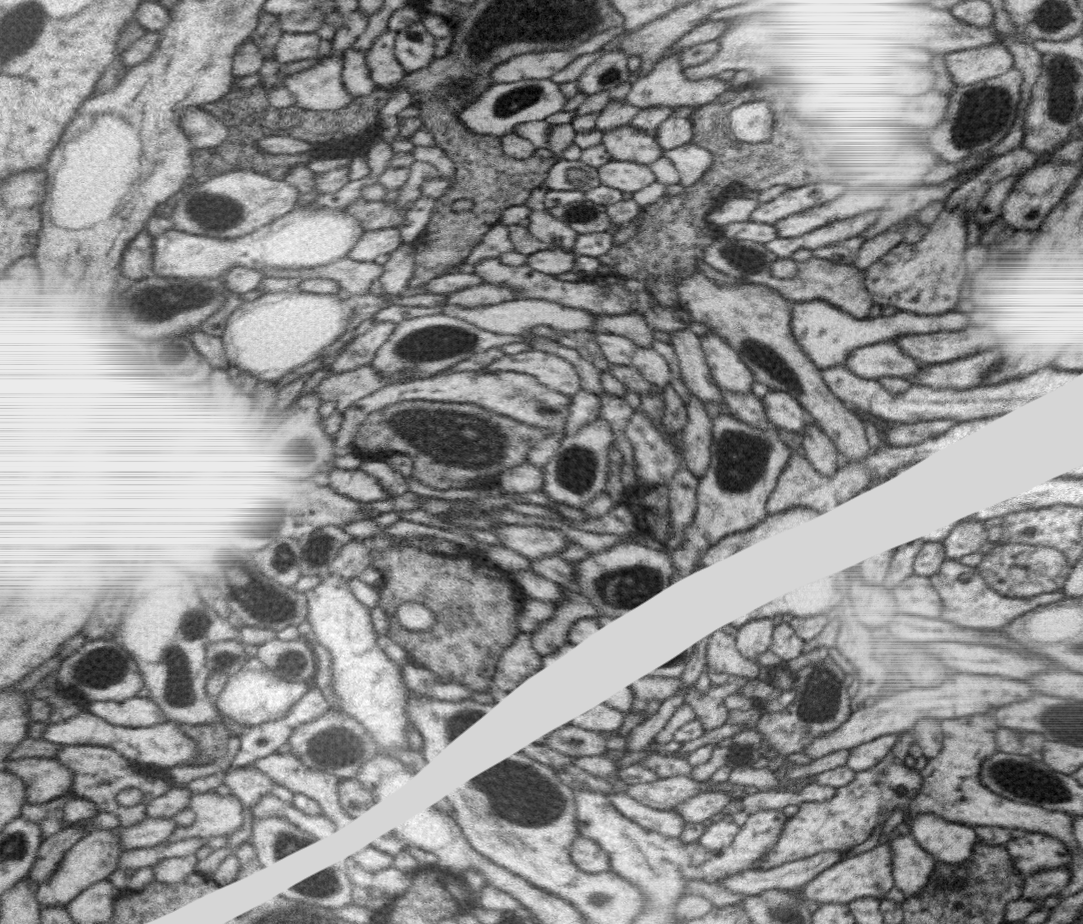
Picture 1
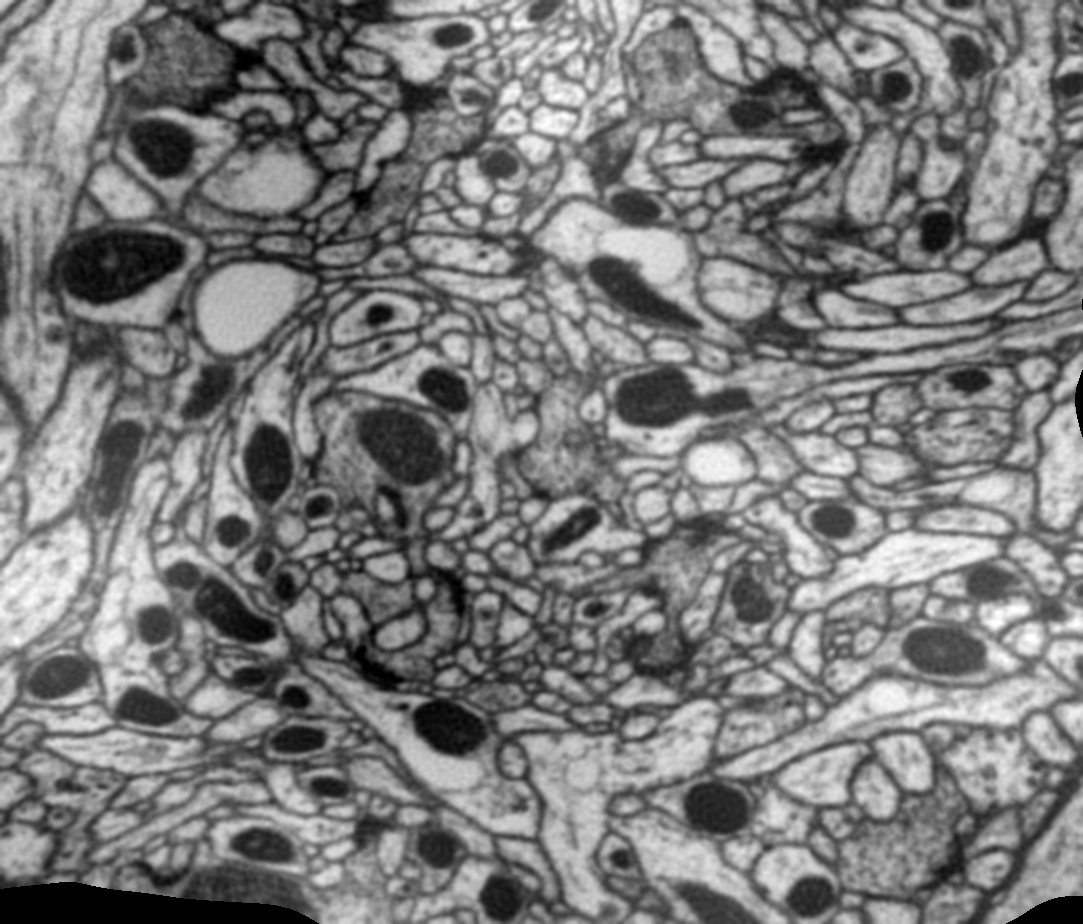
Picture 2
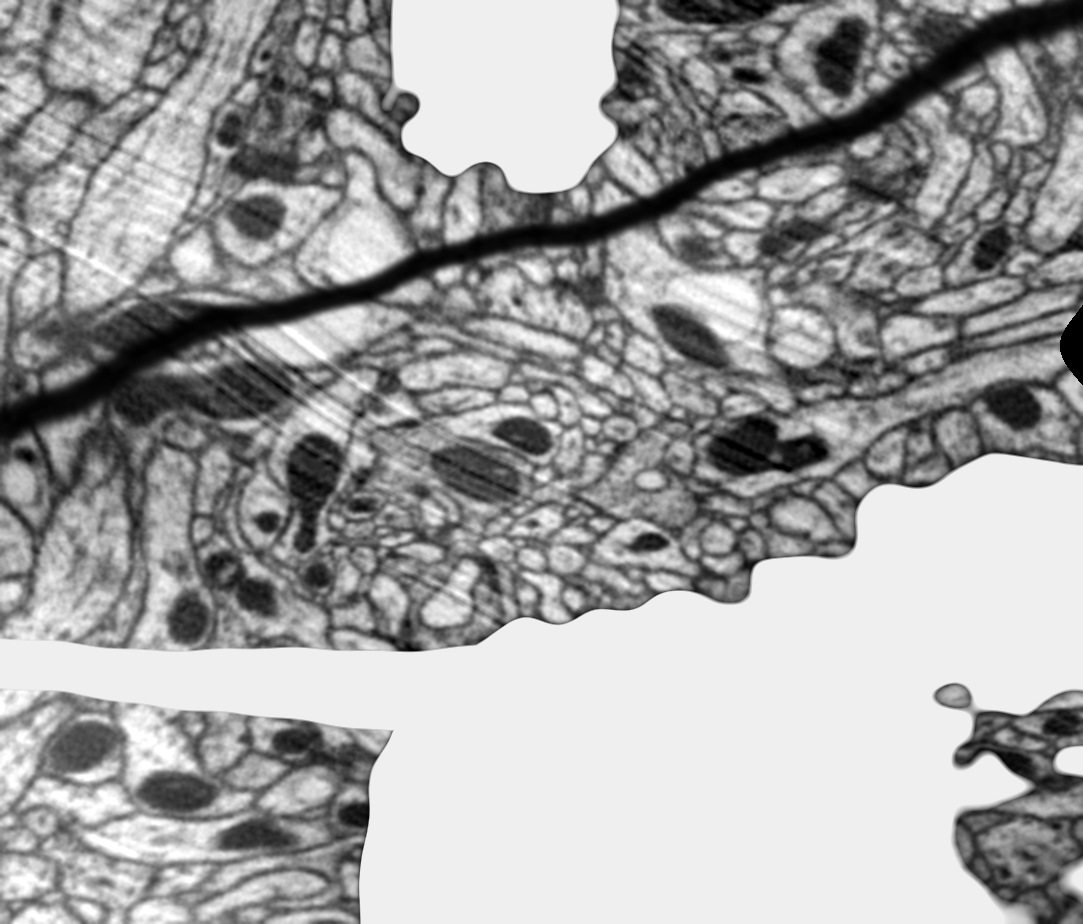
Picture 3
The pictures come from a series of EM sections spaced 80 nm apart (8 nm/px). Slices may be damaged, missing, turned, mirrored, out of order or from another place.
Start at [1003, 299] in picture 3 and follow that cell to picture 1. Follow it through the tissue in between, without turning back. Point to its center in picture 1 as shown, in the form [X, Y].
[930, 350]

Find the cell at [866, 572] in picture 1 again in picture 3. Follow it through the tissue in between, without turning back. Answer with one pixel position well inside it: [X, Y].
[887, 457]

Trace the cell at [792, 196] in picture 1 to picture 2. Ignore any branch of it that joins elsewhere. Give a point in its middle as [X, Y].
[675, 154]

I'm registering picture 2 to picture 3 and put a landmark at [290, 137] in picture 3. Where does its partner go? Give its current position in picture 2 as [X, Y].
[198, 72]

